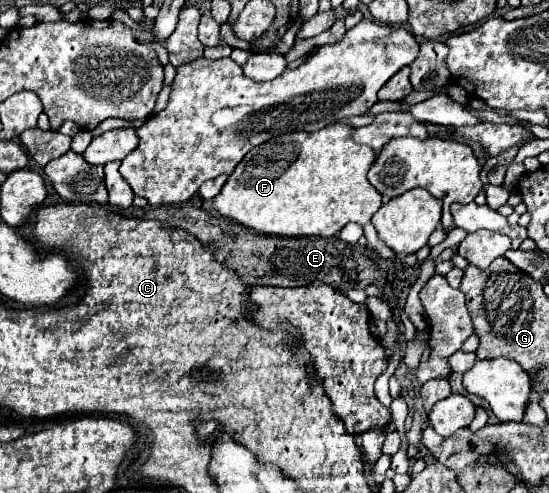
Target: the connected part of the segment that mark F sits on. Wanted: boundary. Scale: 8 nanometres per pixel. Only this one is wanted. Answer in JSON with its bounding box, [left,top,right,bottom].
[213,122,381,236]

